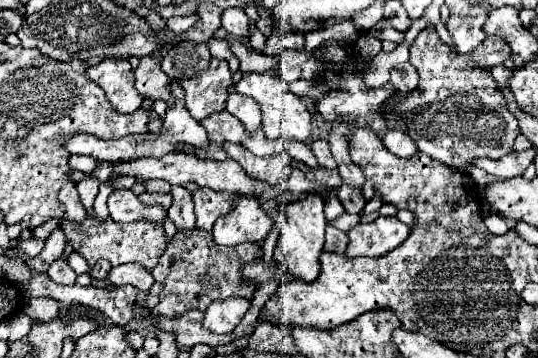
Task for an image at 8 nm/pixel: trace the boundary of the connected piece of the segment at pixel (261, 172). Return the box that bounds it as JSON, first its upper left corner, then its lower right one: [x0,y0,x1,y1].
[223,143,291,185]

